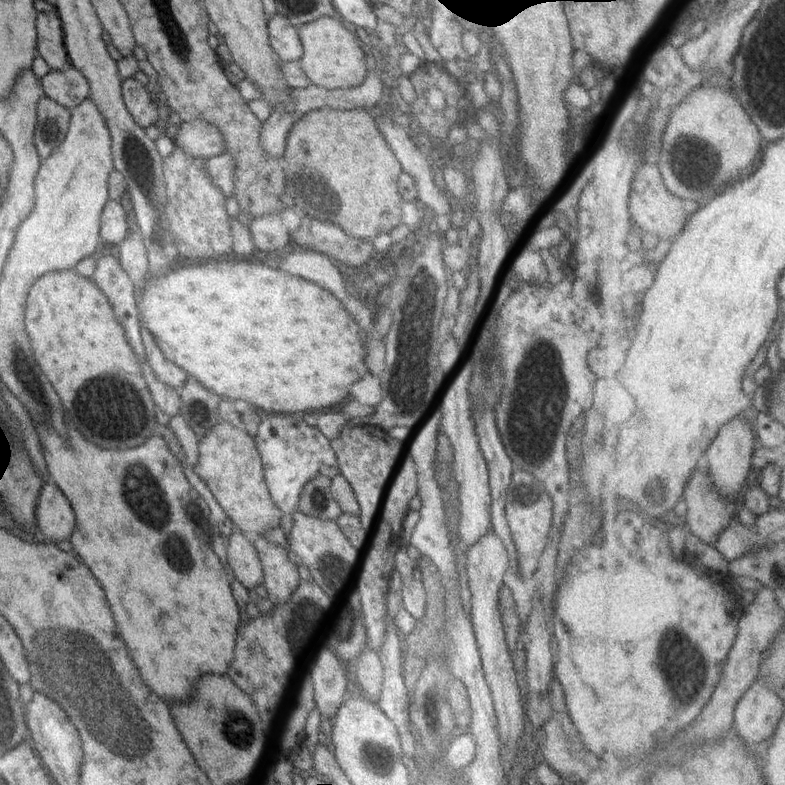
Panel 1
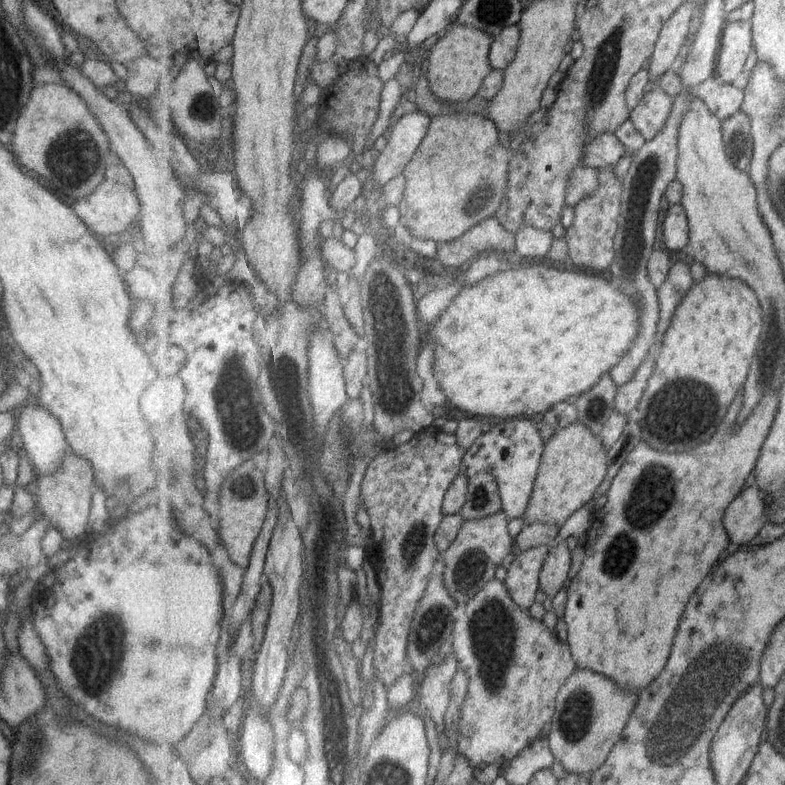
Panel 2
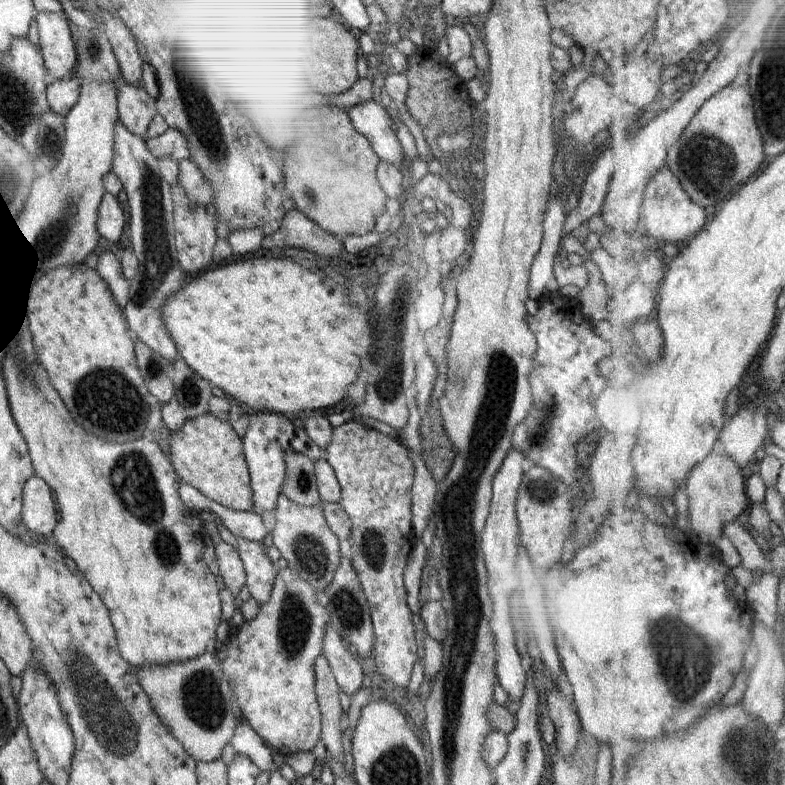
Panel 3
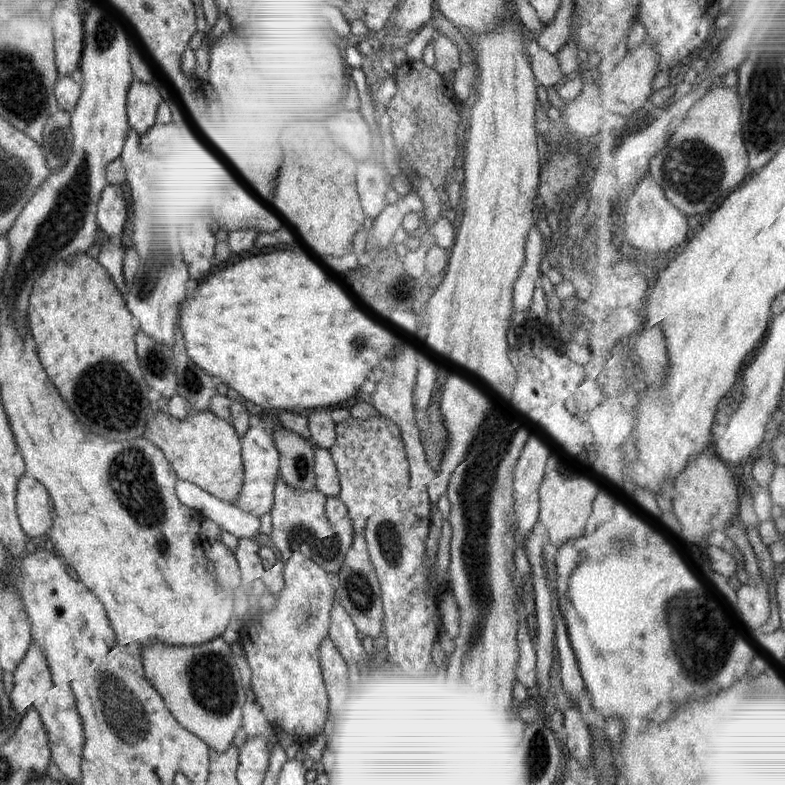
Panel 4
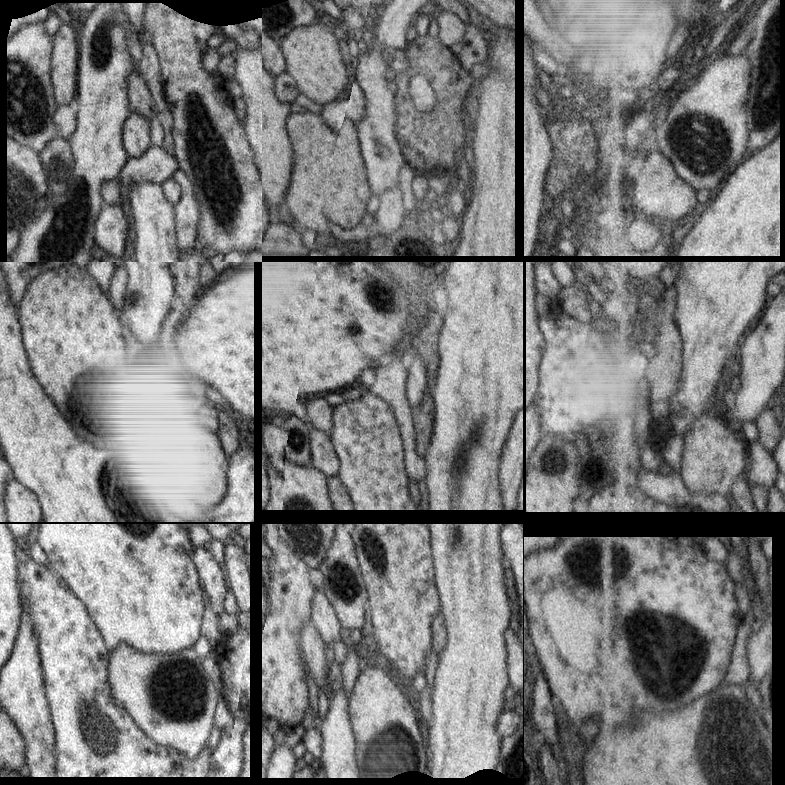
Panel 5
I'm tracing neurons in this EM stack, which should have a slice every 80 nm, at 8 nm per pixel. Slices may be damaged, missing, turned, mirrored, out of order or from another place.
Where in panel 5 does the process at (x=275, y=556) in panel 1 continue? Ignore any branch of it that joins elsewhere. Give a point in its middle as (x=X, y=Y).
(x=236, y=560)

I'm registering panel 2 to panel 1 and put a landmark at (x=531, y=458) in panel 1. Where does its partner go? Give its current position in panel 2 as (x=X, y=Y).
(x=240, y=455)

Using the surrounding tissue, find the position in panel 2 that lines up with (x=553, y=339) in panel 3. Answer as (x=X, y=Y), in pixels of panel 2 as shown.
(x=229, y=330)

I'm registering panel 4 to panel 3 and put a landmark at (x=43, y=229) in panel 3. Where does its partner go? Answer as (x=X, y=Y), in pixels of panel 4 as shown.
(x=45, y=224)

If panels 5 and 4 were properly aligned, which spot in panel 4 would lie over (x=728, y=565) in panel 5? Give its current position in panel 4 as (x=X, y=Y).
(x=733, y=571)

